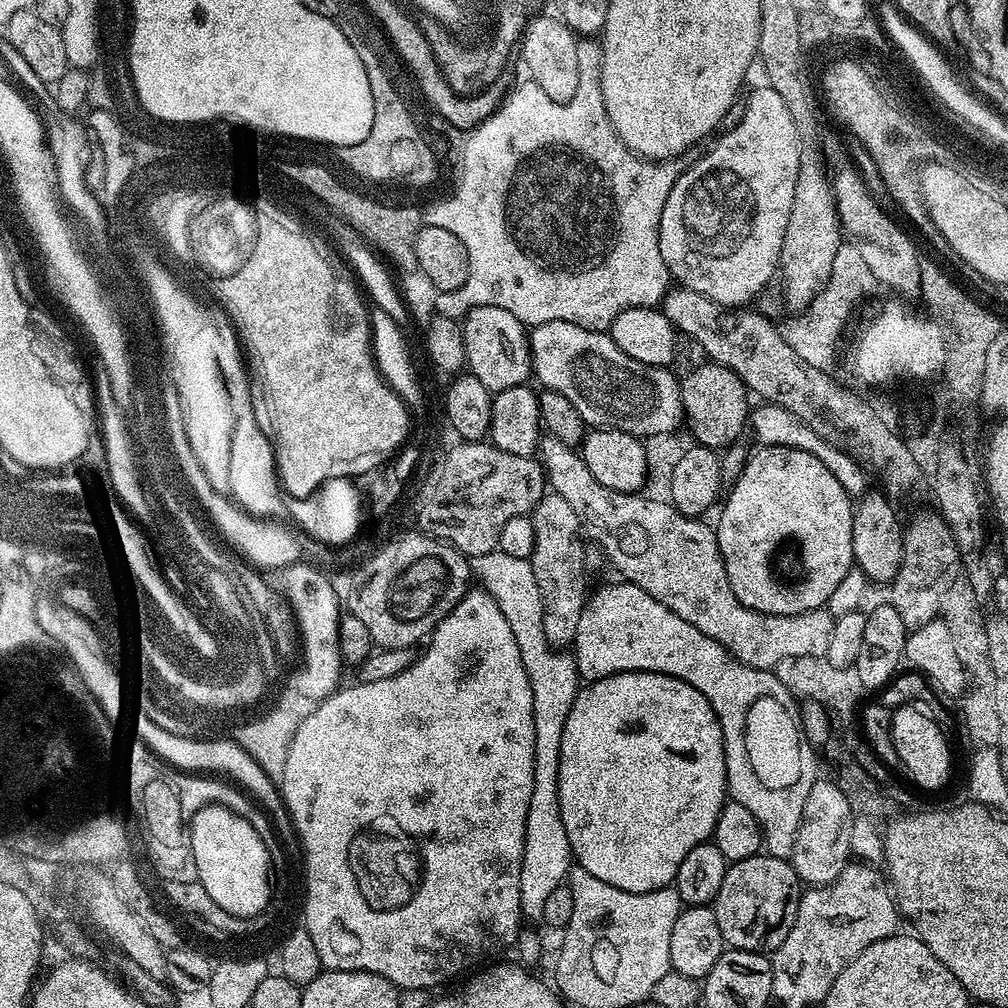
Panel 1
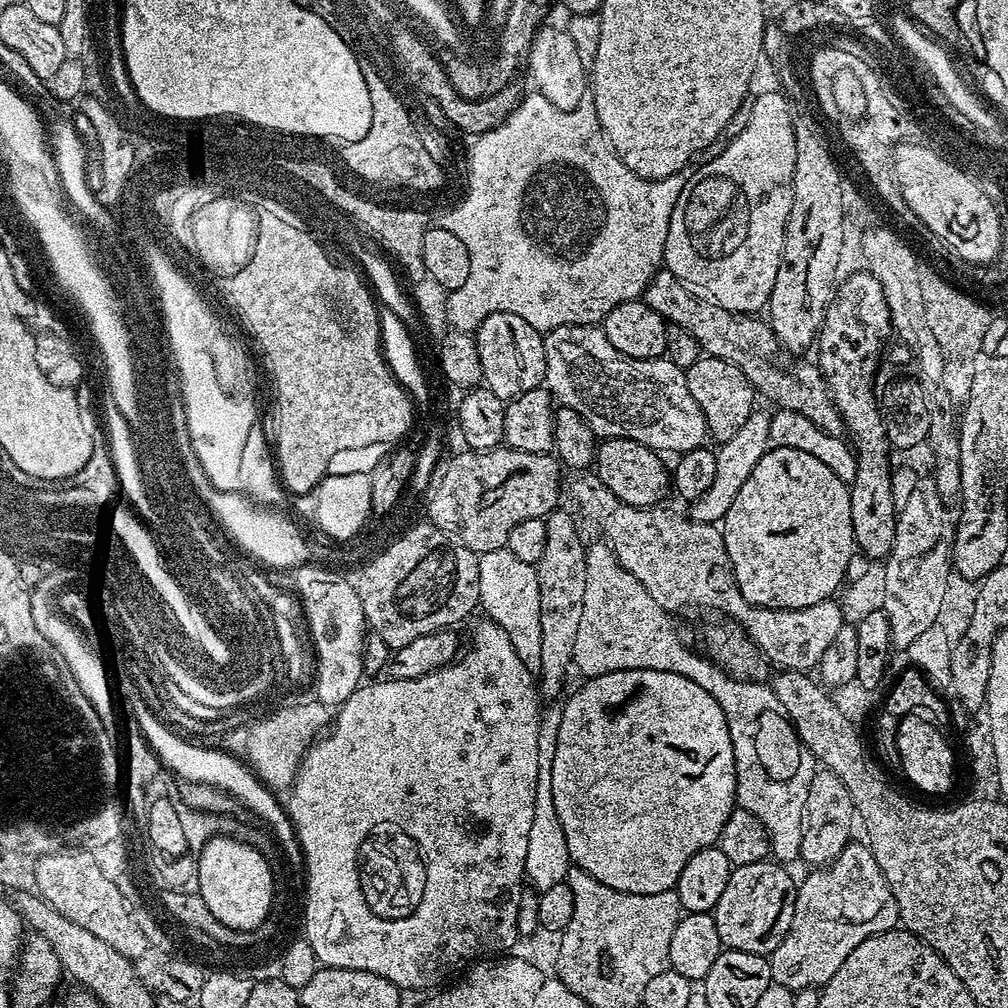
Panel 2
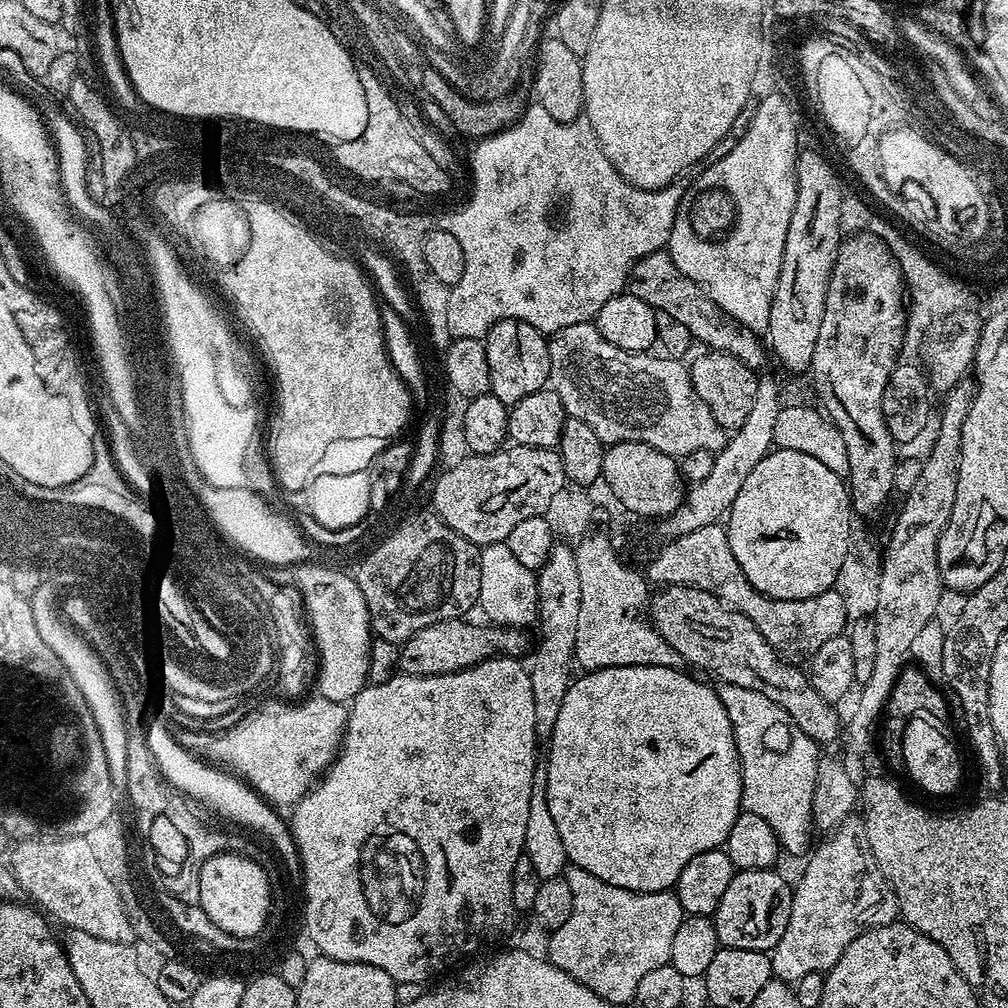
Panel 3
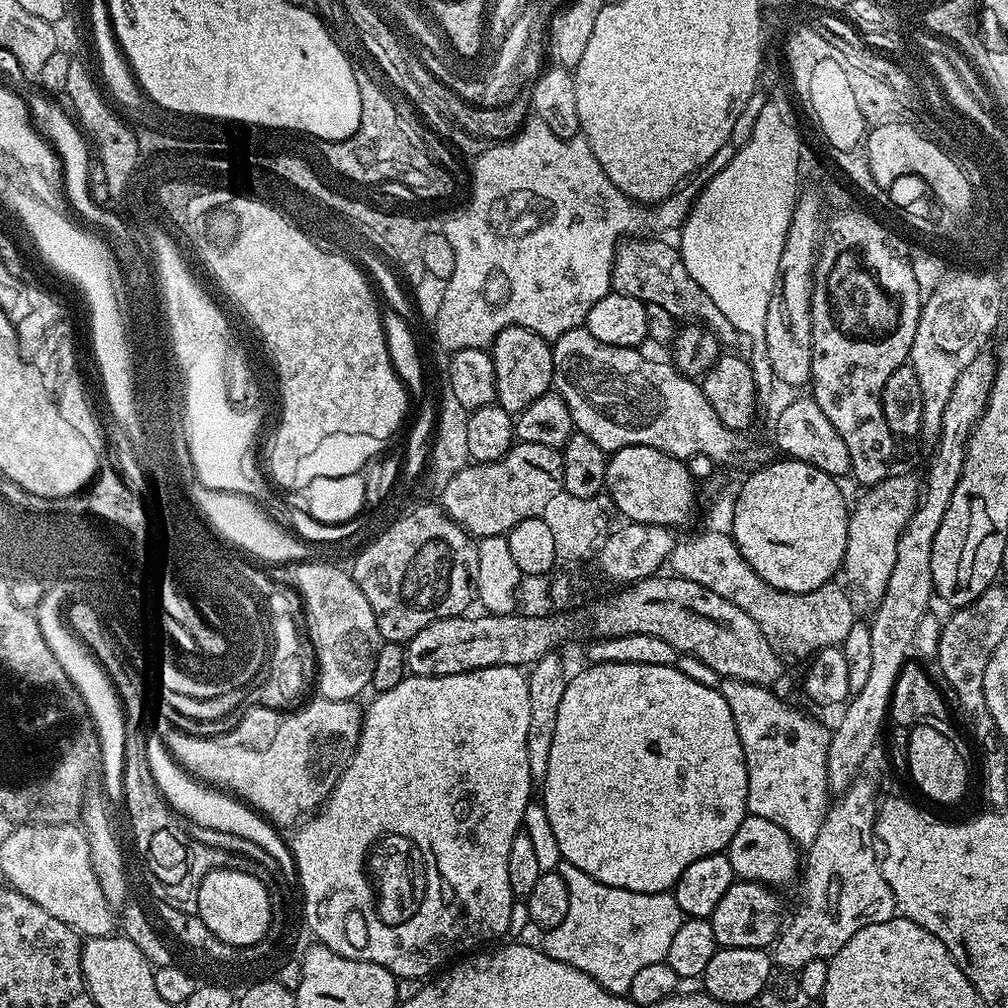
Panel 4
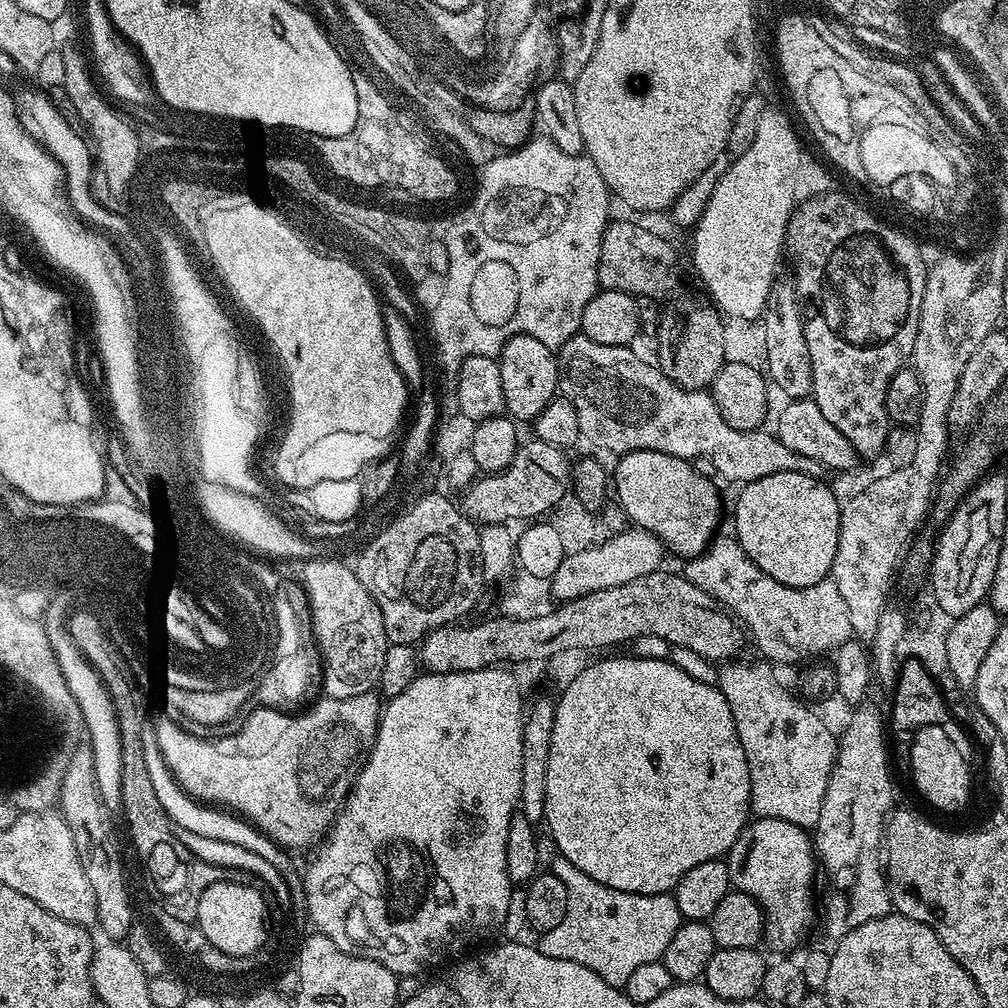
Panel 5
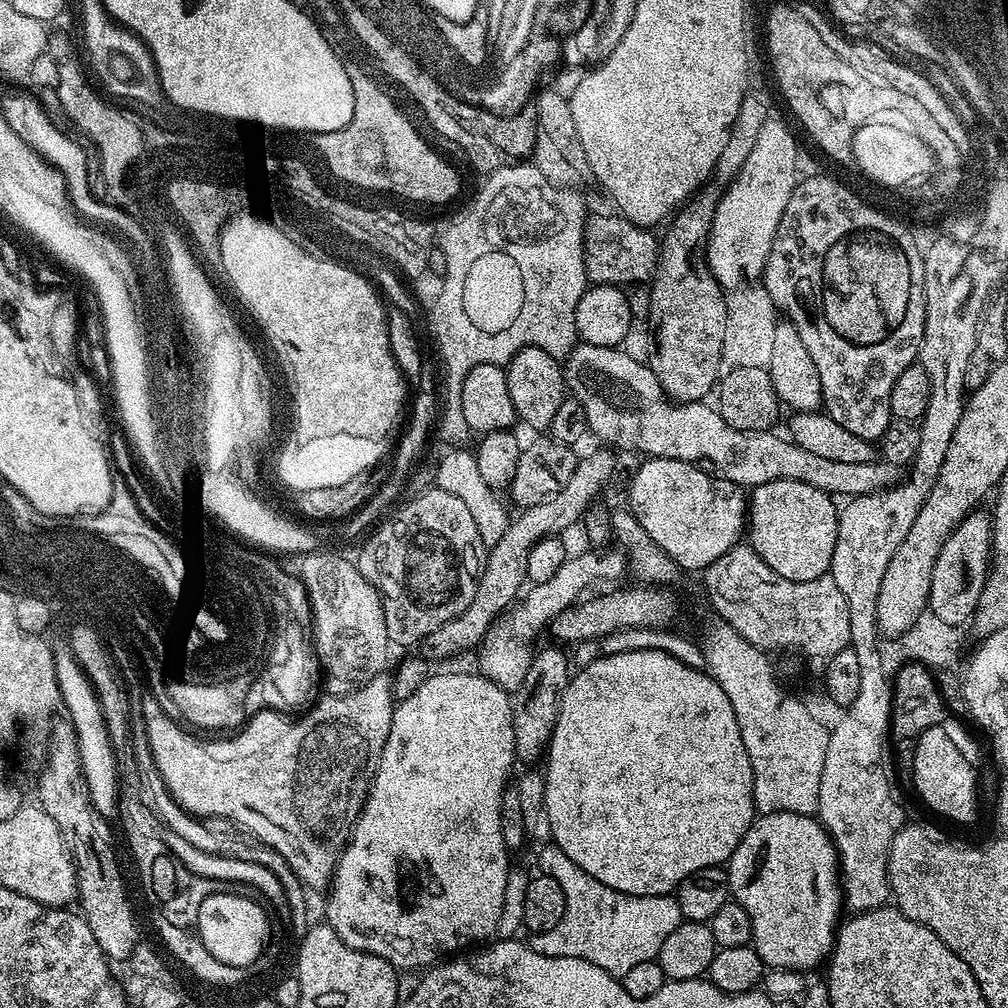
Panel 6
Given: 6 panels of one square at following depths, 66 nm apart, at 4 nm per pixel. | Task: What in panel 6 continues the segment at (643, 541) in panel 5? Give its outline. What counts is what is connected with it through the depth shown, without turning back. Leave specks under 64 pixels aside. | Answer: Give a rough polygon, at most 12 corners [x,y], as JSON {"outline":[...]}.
{"outline":[[587,550],[531,587],[484,635],[479,673],[524,684],[535,642],[591,584],[626,572],[620,550]]}

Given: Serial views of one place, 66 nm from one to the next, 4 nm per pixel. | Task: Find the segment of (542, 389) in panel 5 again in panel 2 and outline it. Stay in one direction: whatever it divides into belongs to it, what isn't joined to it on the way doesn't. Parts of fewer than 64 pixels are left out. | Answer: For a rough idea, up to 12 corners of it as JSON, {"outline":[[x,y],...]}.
{"outline":[[495,312],[474,333],[502,401],[544,384],[543,335]]}

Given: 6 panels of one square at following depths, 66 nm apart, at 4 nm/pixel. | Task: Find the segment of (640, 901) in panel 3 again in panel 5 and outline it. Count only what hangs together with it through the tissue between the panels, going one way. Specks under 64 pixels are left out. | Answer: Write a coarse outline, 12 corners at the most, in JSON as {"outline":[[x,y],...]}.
{"outline":[[561,855],[562,922],[542,954],[623,989],[664,959],[675,895],[602,886]]}

